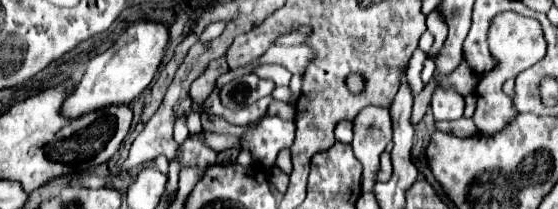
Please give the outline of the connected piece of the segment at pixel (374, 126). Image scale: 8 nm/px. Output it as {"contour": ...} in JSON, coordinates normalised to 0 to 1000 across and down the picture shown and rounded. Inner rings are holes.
{"contour":[[[658,507],[633,574],[633,737],[651,794],[647,914],[667,914],[676,871],[681,746],[701,679],[701,574],[694,517]]]}

